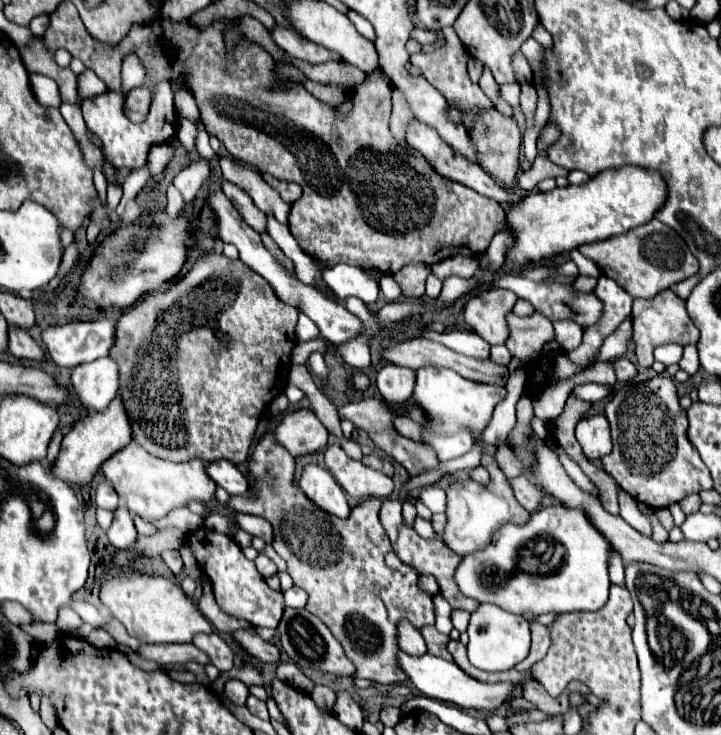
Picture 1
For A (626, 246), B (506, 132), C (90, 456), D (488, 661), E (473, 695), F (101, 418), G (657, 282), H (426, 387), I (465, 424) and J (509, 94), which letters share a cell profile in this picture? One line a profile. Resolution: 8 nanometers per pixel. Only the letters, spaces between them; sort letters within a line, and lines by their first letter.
A G
B
C F
D
E
H I
J

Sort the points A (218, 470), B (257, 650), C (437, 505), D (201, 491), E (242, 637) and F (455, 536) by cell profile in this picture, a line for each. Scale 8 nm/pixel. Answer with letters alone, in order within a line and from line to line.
A
B E
C
D
F

